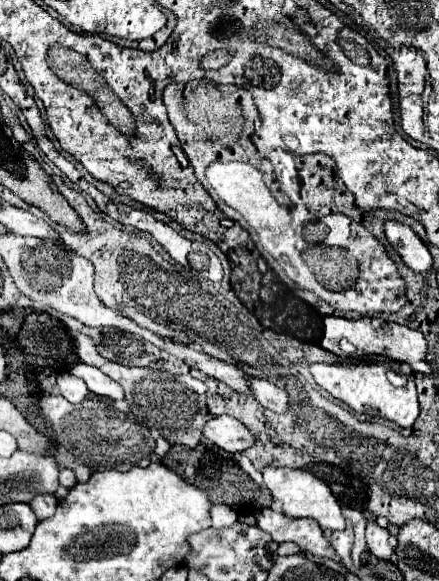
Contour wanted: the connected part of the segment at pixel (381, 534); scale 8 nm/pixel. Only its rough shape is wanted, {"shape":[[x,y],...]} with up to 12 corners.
{"shape":[[366,522],[366,542],[376,558],[390,560],[388,530]]}

